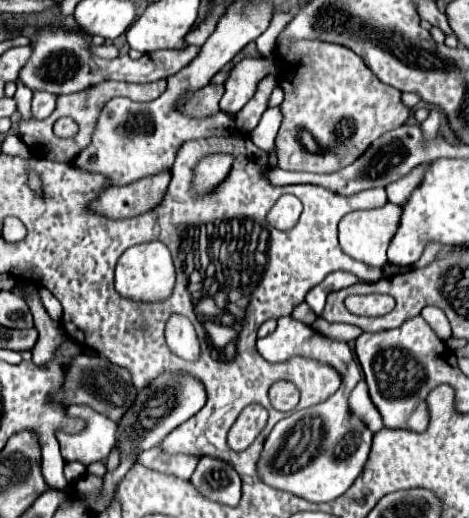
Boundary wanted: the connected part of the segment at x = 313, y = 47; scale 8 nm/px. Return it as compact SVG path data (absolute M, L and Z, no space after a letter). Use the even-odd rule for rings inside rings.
M295 42L287 54L277 54L279 60L279 84L283 84L285 100L281 104L283 110L283 122L279 128L279 134L275 138L279 168L283 170L297 170L297 172L317 172L317 174L329 174L337 172L339 168L345 168L347 164L353 164L379 136L383 136L387 130L395 130L403 126L409 116L411 108L401 102L401 92L383 86L383 82L365 66L365 62L345 46L335 46L327 42ZM307 130L317 146L305 146L301 144L299 132Z

